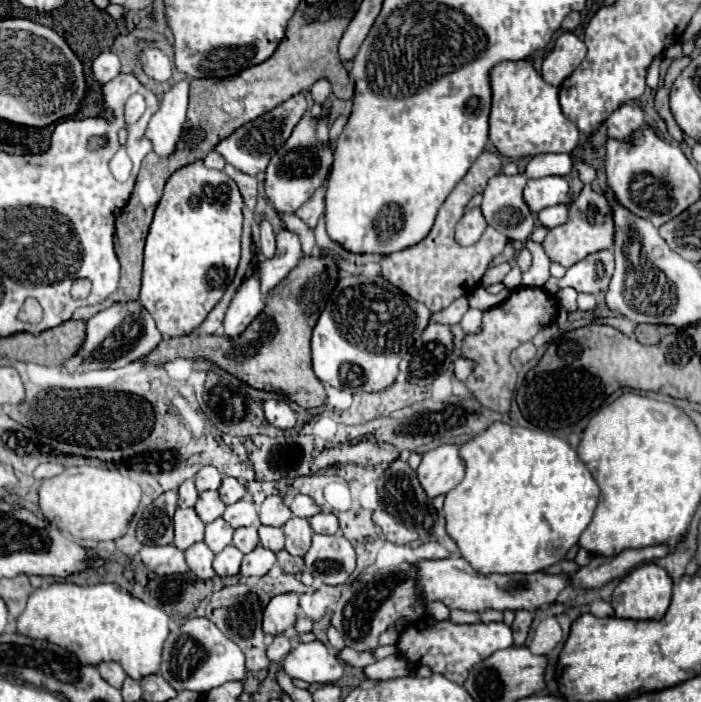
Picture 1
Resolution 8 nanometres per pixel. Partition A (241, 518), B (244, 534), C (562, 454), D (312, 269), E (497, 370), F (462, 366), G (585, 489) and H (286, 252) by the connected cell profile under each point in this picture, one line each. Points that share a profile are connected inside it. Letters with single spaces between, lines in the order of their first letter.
A
B
C G
D
E
F
H

